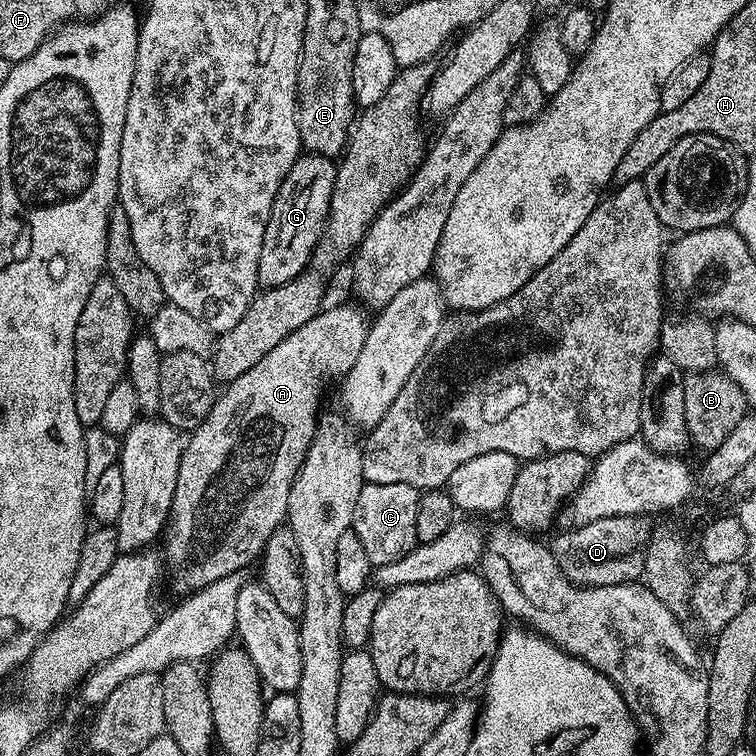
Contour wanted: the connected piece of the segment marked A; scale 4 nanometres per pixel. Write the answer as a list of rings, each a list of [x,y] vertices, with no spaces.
[[[355,303],[352,304],[340,304],[337,308],[325,307],[317,316],[310,318],[310,322],[306,322],[306,326],[298,326],[298,330],[294,330],[294,334],[290,334],[285,340],[278,342],[278,346],[274,346],[274,350],[270,350],[270,354],[266,354],[261,360],[254,362],[254,366],[250,366],[250,370],[246,370],[246,374],[234,378],[227,384],[223,389],[224,393],[221,396],[219,393],[213,399],[210,414],[206,414],[206,418],[198,425],[196,431],[187,437],[184,453],[178,466],[178,486],[174,486],[174,502],[168,515],[166,531],[162,536],[162,545],[164,544],[162,560],[167,571],[168,568],[172,571],[172,576],[176,579],[178,587],[188,588],[184,590],[195,590],[206,587],[210,582],[218,582],[218,578],[243,573],[245,571],[243,568],[255,556],[257,559],[261,555],[270,534],[274,534],[274,530],[285,523],[290,502],[290,486],[294,486],[294,478],[306,458],[308,447],[312,445],[312,439],[316,436],[316,425],[318,417],[321,415],[320,395],[324,392],[324,379],[327,376],[342,378],[350,370],[350,366],[354,366],[354,362],[358,362],[358,354],[362,354],[362,348],[366,346],[370,316],[363,307],[357,306]]]

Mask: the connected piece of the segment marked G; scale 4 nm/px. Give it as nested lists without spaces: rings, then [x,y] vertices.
[[[301,154],[294,162],[294,166],[290,166],[290,174],[286,174],[286,178],[274,198],[270,222],[266,226],[266,234],[262,238],[262,258],[258,258],[258,285],[261,289],[267,290],[282,286],[311,265],[312,252],[315,250],[320,236],[324,233],[324,223],[328,221],[336,170],[337,165],[329,157],[311,154]]]

